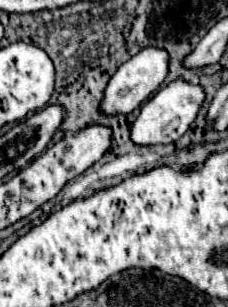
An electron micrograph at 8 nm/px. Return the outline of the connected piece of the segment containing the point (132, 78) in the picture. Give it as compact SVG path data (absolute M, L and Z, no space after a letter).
M143 48L141 52L137 52L135 56L131 56L125 64L119 66L119 70L113 74L113 78L109 80L107 88L105 88L105 98L101 104L101 110L107 114L129 114L135 108L139 108L165 80L167 70L169 70L169 52L165 48Z

